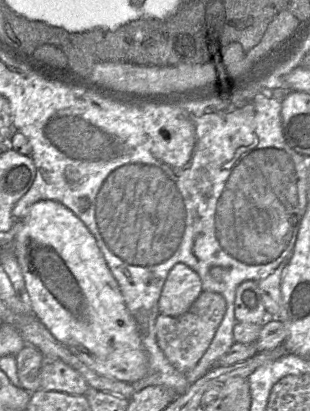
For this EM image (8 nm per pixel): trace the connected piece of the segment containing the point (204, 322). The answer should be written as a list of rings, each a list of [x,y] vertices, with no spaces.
[[[203,291],[183,315],[170,317],[159,313],[156,319],[157,343],[168,361],[178,371],[186,375],[200,361],[212,342],[225,311],[225,300],[220,294]]]

